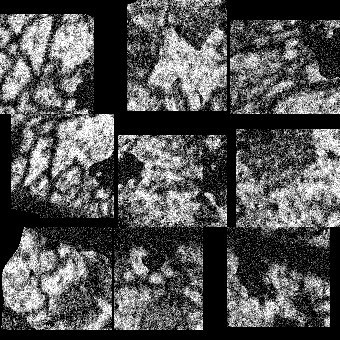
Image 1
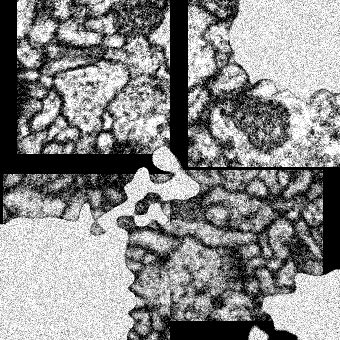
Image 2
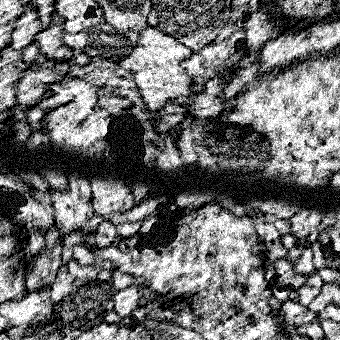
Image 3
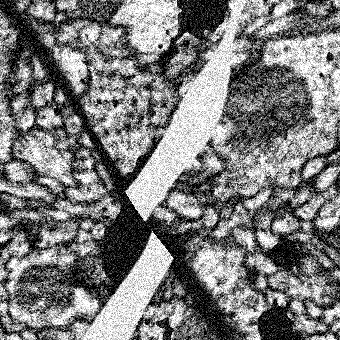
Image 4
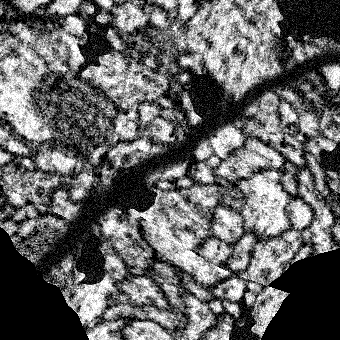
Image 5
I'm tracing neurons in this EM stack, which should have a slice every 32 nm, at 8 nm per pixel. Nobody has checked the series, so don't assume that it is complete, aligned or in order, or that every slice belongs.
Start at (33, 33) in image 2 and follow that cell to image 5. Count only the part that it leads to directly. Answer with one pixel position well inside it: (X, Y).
(146, 332)

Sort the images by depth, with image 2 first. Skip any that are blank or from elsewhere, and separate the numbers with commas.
2, 3, 1, 4, 5

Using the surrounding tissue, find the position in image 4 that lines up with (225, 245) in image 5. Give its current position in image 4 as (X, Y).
(41, 102)

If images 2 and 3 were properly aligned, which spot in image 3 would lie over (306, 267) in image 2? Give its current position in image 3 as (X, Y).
(321, 258)

